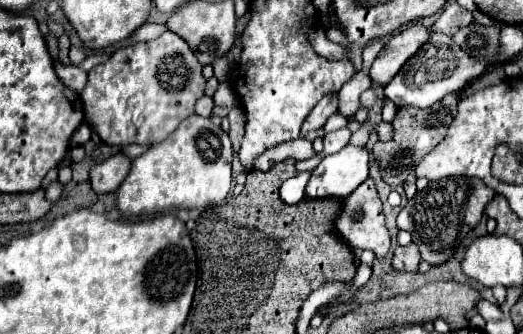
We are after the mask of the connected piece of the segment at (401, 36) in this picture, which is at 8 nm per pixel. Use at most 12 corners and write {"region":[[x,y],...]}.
{"region":[[424,25],[392,35],[370,67],[370,79],[386,85],[428,41]]}

